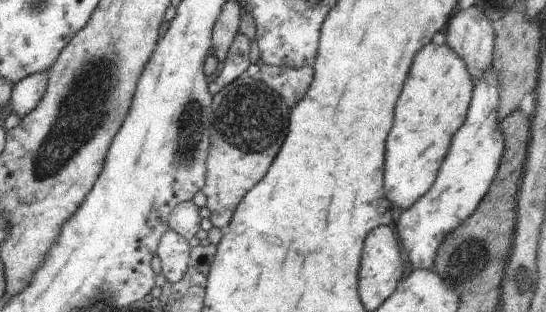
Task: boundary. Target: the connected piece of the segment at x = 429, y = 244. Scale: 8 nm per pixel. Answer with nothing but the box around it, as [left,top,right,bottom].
[393,67,505,269]

